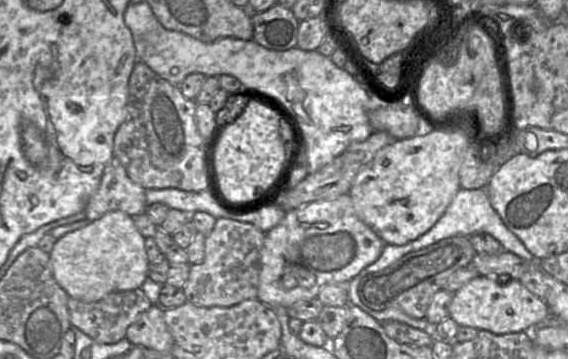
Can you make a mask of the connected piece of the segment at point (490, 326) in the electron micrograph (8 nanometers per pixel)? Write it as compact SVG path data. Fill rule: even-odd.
M480 275L453 294L449 317L458 326L486 330L494 334L506 334L533 330L549 312L545 300L530 292L519 280L511 279L499 284L495 277Z

